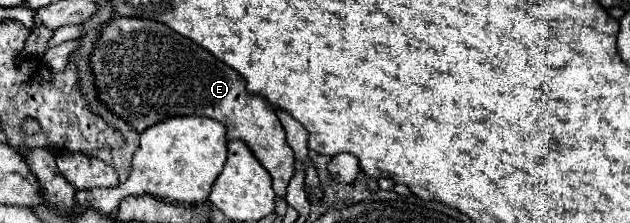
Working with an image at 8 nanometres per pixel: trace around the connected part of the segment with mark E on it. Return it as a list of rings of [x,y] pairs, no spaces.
[[[115,17],[101,25],[101,39],[97,49],[91,57],[95,85],[99,97],[123,119],[127,119],[139,133],[147,127],[155,125],[157,121],[177,117],[177,115],[201,115],[217,119],[227,127],[227,139],[241,139],[249,145],[261,165],[273,177],[273,189],[277,197],[285,197],[285,189],[289,179],[295,173],[295,153],[285,141],[285,129],[275,113],[275,107],[269,105],[267,99],[251,95],[245,89],[245,79],[229,65],[213,57],[207,49],[193,43],[191,39],[175,33],[171,27],[149,21],[149,19],[135,19],[135,17]]]

